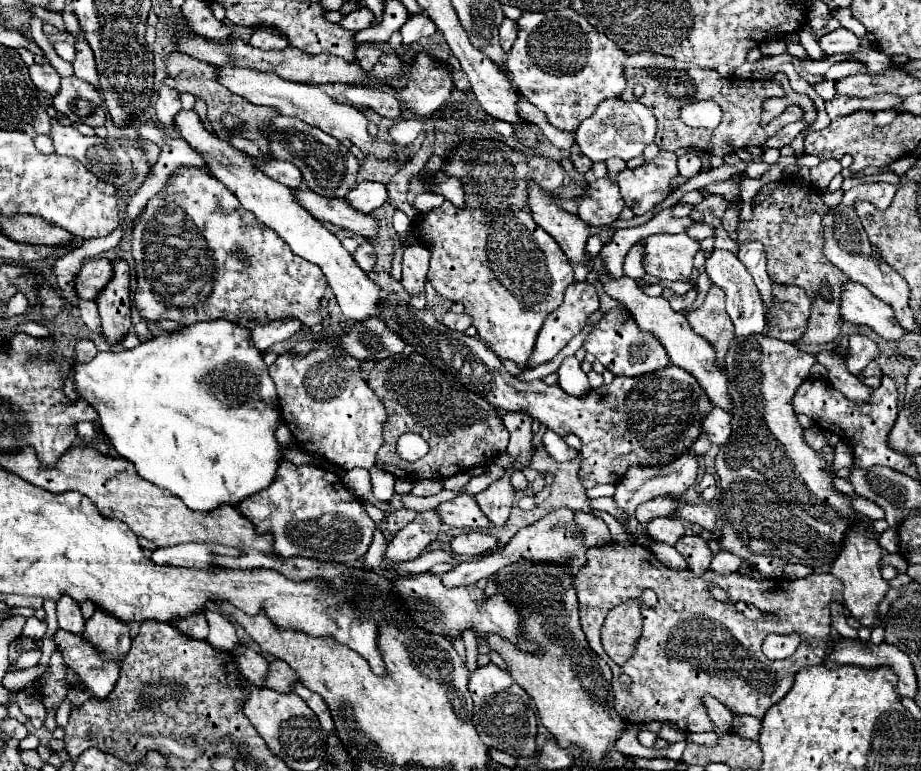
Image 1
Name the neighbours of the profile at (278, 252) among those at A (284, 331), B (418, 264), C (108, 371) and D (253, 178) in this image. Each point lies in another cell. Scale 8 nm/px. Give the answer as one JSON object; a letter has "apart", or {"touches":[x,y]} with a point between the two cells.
{"A":{"touches":[260,323]},"B":"apart","C":{"touches":[219,319]},"D":{"touches":[288,245]}}

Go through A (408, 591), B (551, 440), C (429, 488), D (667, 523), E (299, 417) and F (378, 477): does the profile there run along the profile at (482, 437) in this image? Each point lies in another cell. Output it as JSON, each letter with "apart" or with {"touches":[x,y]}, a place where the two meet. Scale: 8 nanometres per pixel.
{"A":"apart","B":"apart","C":{"touches":[429,478]},"D":"apart","E":{"touches":[383,421]},"F":{"touches":[386,471]}}

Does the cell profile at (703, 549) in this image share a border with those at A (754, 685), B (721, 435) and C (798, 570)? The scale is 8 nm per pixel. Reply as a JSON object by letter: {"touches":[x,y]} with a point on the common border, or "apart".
{"A":{"touches":[695,573]},"B":"apart","C":"apart"}

